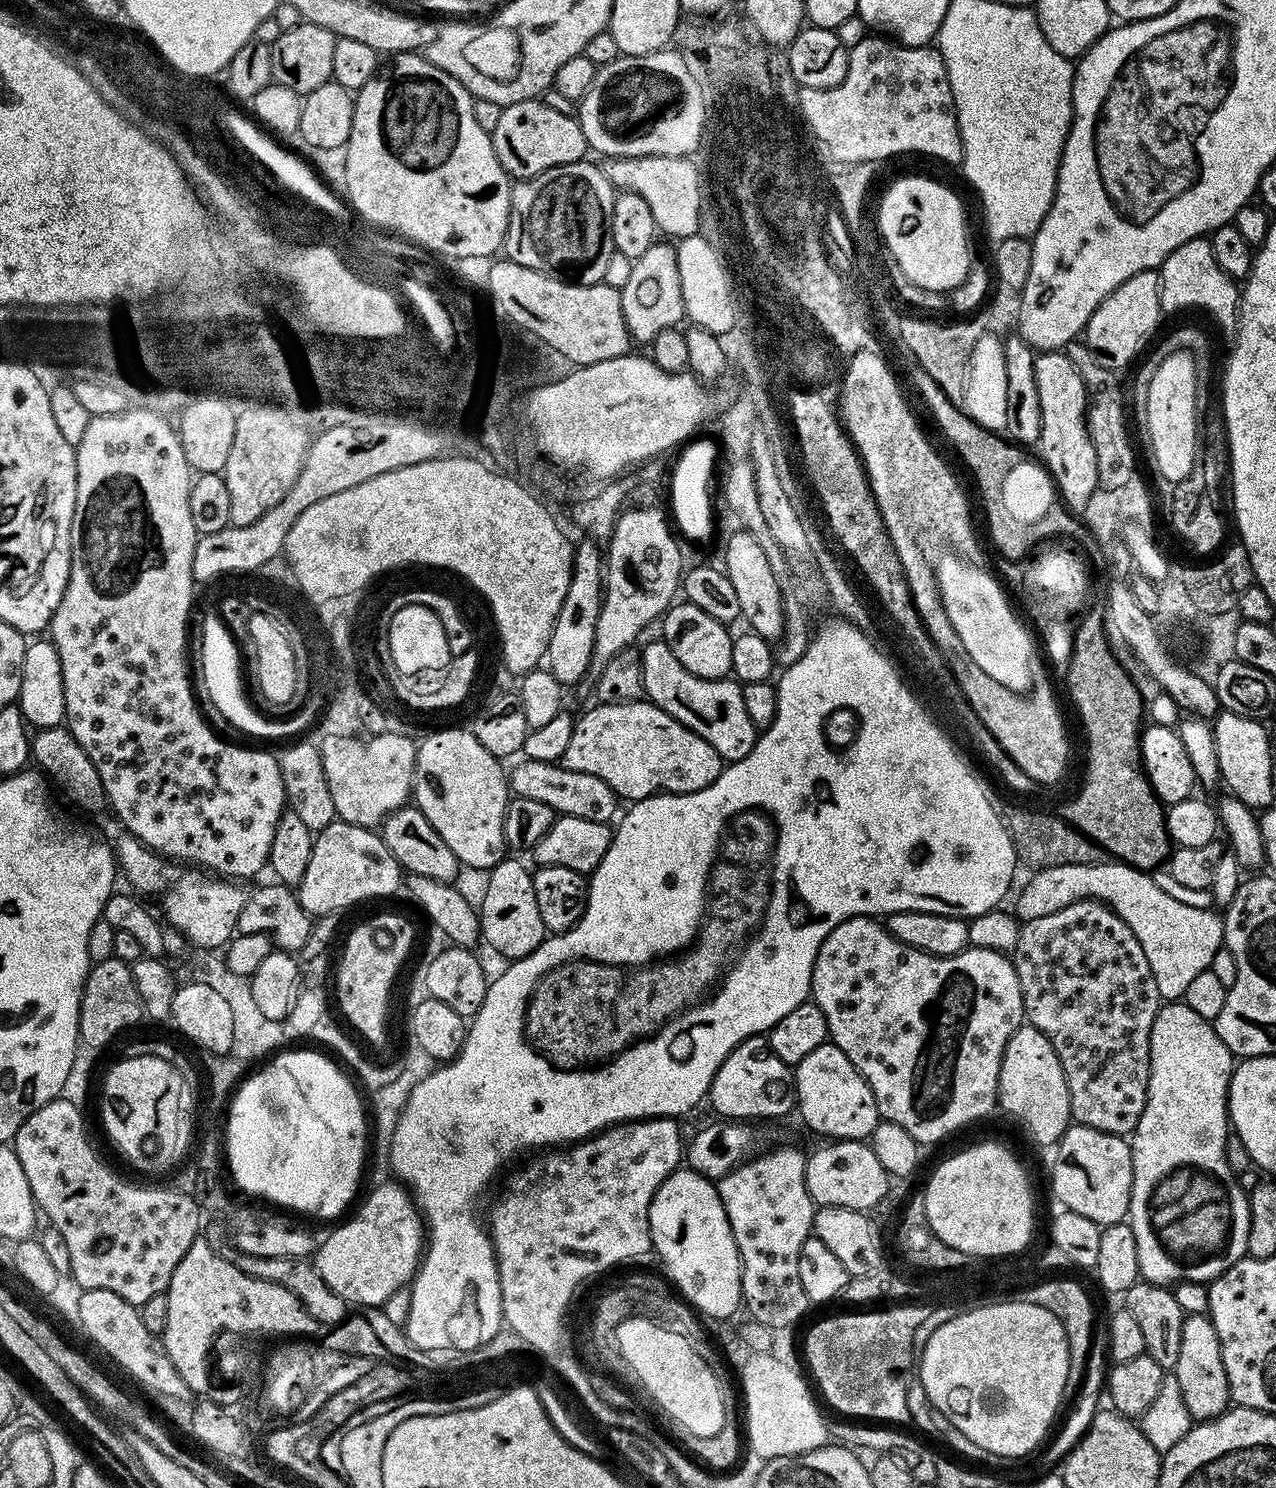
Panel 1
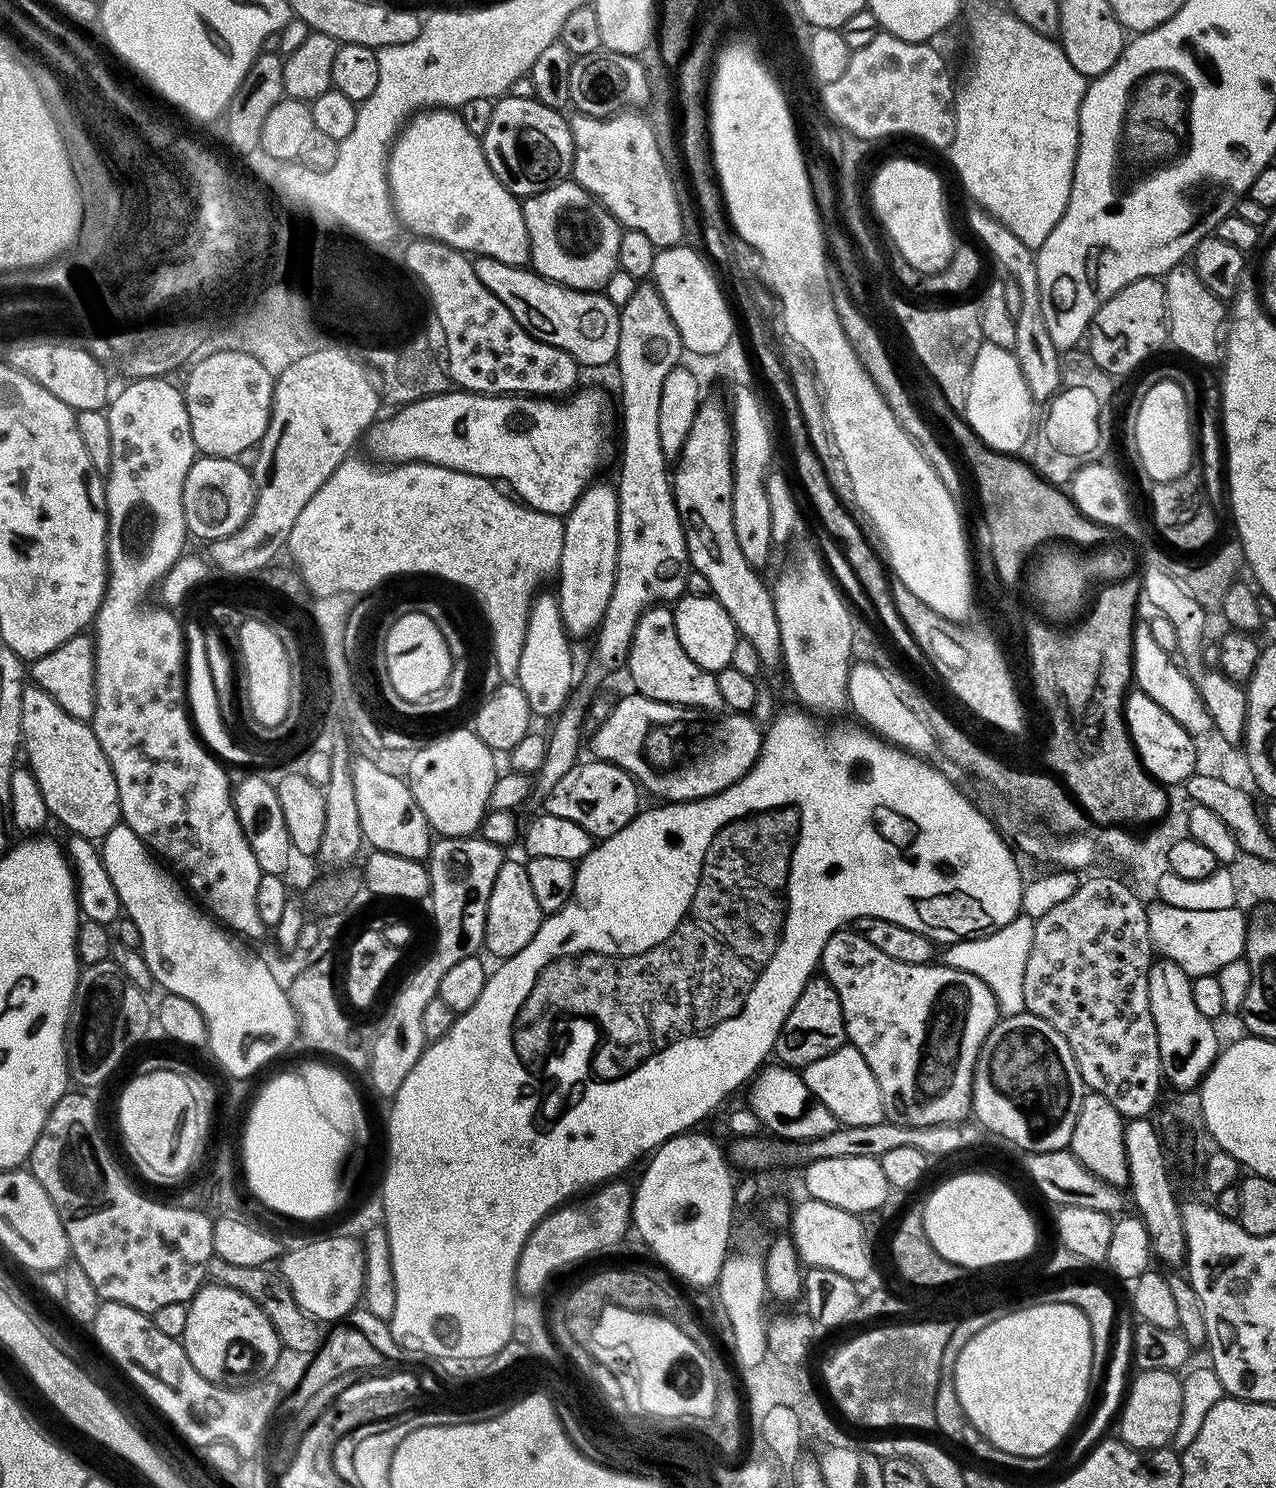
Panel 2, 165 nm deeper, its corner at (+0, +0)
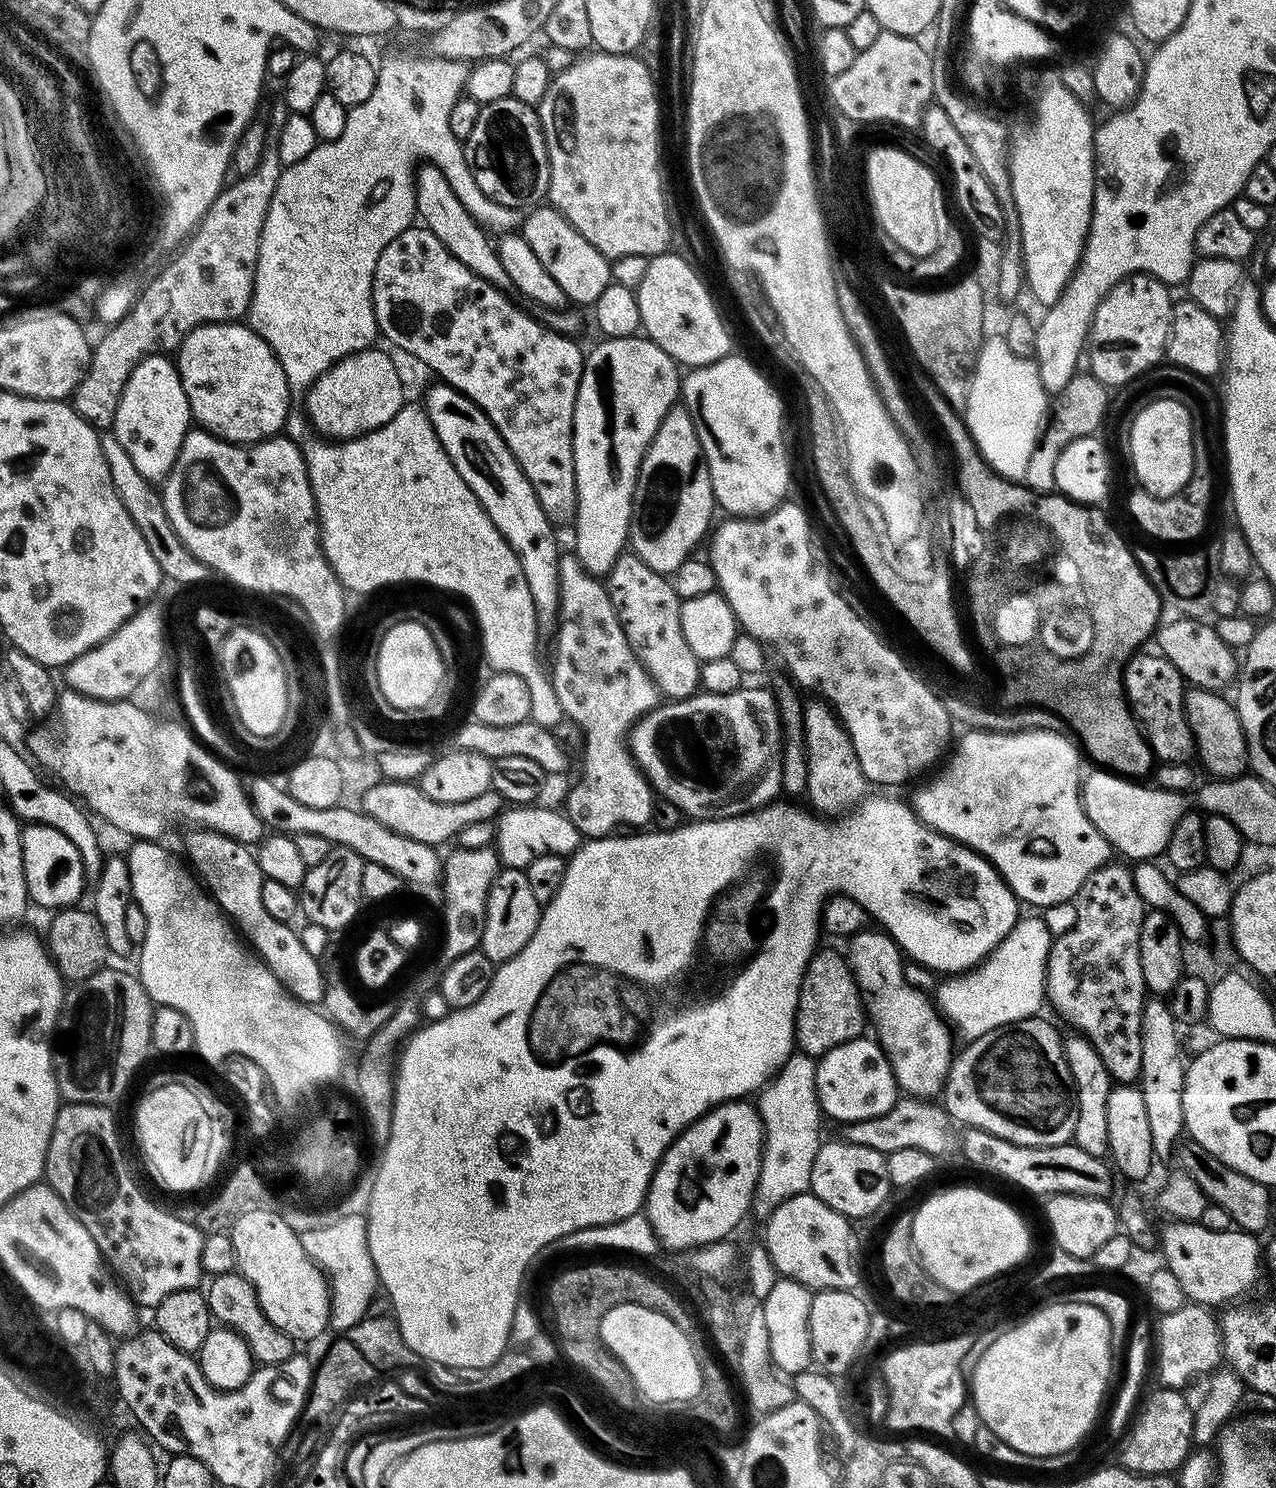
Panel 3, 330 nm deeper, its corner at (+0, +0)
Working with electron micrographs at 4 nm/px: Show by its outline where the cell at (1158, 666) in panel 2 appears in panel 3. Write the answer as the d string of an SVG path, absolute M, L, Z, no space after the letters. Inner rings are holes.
M1194 686L1185 691L1184 706L1197 757L1200 756L1213 777L1227 778L1239 775L1245 769L1247 748L1235 707L1229 699L1226 701L1221 696L1217 691Z

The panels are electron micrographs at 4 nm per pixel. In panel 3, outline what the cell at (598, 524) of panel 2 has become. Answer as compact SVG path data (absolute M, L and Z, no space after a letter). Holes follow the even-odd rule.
M647 335L604 338L599 342L592 353L585 355L574 406L574 555L589 574L604 578L628 544L636 471L662 418L681 395L682 372L670 354Z

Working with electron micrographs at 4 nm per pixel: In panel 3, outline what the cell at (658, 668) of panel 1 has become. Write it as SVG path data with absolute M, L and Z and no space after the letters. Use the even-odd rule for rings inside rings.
M622 554L608 571L606 587L608 597L616 607L616 616L622 630L641 666L656 685L657 693L672 702L697 695L702 661L696 657L694 650L690 650L686 634L682 634L682 601L678 594L674 594L671 579L665 573L650 570L650 566L646 566L646 562L642 562L634 554Z

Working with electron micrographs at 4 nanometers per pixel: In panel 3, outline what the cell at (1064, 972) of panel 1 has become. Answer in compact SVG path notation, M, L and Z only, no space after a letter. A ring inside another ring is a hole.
M1116 863L1103 864L1082 882L1074 901L1076 917L1072 920L1072 928L1057 935L1050 946L1044 995L1047 1003L1052 1003L1064 1015L1065 1022L1073 1024L1076 1027L1073 1029L1090 1041L1116 1084L1136 1084L1142 1070L1142 1010L1146 999L1140 957L1146 905L1134 886L1131 871Z

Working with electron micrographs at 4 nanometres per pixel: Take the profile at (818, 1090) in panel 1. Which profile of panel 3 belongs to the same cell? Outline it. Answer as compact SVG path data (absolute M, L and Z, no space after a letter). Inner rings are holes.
M872 1038L851 1040L842 1046L834 1046L816 1062L816 1089L820 1099L820 1110L825 1117L832 1120L840 1120L841 1125L853 1124L866 1118L878 1118L878 1114L886 1114L898 1099L896 1079L892 1073L892 1067L888 1061L888 1055L880 1049L879 1043Z

